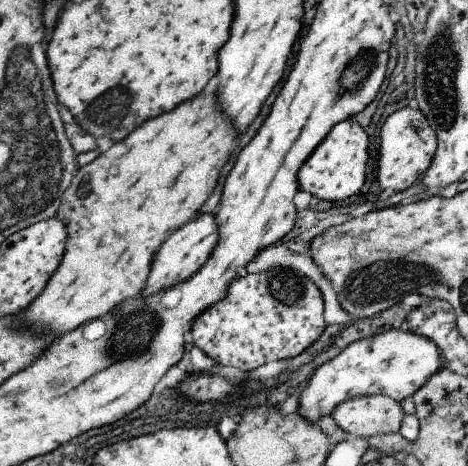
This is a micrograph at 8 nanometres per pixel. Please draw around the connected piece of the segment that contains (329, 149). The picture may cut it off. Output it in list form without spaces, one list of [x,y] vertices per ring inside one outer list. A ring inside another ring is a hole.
[[[355,120],[339,122],[331,134],[327,134],[327,142],[311,154],[311,162],[303,166],[303,174],[299,174],[299,190],[313,194],[319,200],[345,200],[351,194],[357,194],[365,182],[365,166],[367,166],[367,136],[357,126]]]

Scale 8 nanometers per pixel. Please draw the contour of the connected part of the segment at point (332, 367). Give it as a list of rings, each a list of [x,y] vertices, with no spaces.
[[[405,328],[383,332],[375,338],[359,340],[349,344],[339,356],[331,362],[325,362],[315,370],[309,378],[309,384],[301,390],[299,418],[303,416],[309,424],[319,422],[321,418],[329,418],[335,408],[353,398],[365,396],[389,396],[399,404],[409,400],[415,392],[419,392],[429,378],[435,376],[439,366],[439,348],[429,338],[407,332]]]

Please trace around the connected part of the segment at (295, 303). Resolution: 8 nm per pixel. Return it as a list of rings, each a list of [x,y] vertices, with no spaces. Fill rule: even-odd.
[[[273,268],[269,272],[235,278],[227,290],[227,298],[199,314],[195,326],[191,326],[191,344],[205,352],[219,366],[233,366],[241,372],[249,372],[265,362],[293,358],[309,348],[325,328],[321,296],[323,294],[313,280],[291,268]]]

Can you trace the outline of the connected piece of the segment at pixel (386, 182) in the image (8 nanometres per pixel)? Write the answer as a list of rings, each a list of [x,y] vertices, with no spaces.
[[[401,108],[393,110],[391,116],[381,126],[379,132],[379,160],[377,160],[377,184],[381,190],[389,188],[401,192],[409,188],[423,172],[429,170],[429,162],[433,152],[437,152],[437,134],[429,126],[425,114],[421,110]]]

